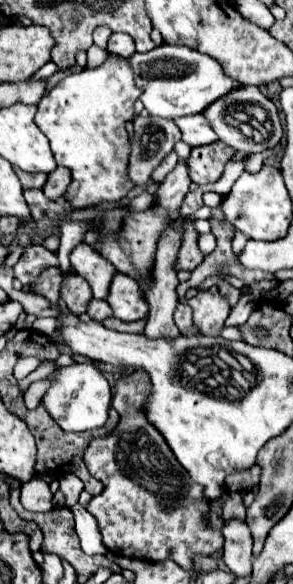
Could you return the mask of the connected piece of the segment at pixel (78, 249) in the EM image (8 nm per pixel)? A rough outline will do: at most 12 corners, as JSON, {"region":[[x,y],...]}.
{"region":[[85,242],[71,250],[71,268],[105,298],[113,264]]}

